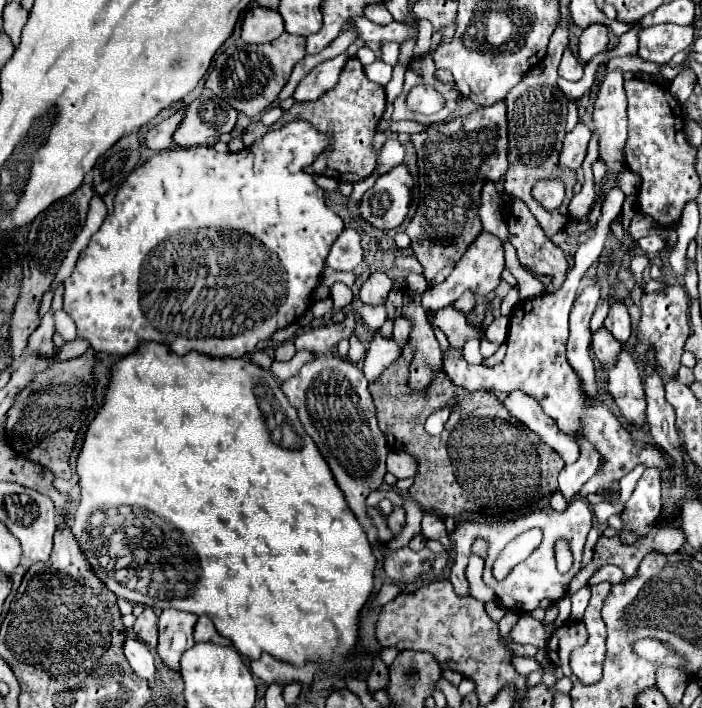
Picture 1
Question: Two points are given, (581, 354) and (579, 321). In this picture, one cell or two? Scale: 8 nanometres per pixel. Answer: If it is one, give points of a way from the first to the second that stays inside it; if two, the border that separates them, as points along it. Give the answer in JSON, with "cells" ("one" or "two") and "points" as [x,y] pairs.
{"cells":"one","points":[[581,338]]}

